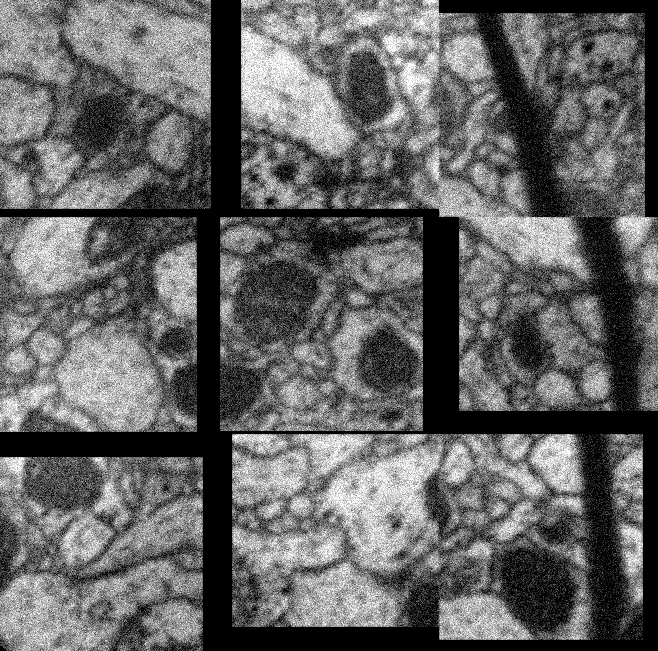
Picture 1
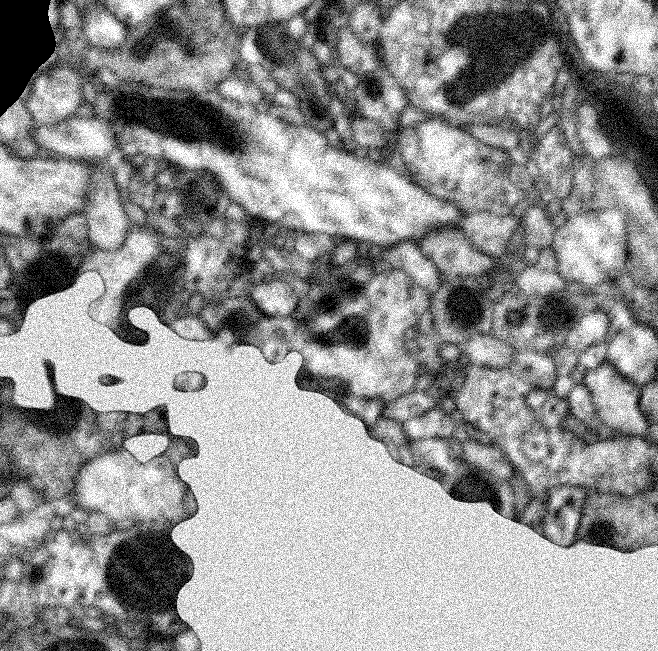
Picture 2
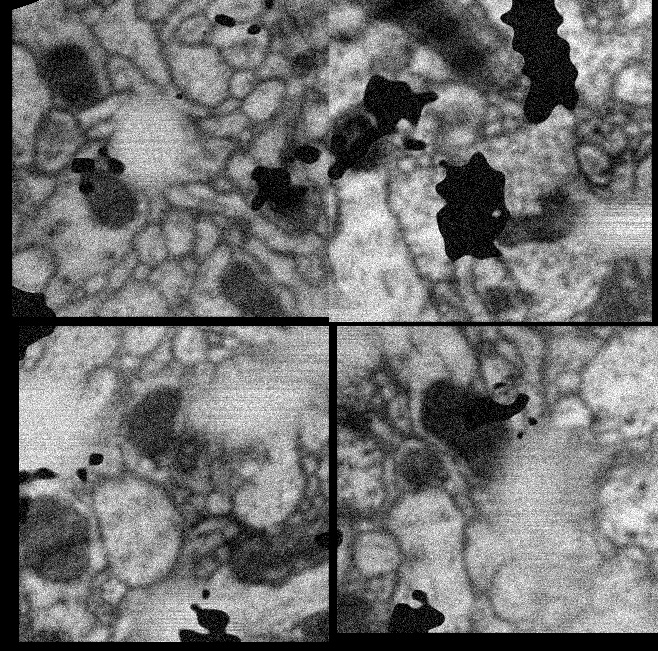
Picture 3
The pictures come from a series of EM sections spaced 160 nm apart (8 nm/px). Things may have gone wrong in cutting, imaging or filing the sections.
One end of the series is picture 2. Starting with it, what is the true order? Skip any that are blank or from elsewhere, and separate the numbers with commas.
2, 3, 1

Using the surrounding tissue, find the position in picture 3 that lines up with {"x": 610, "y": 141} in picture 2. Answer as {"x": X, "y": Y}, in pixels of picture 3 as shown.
{"x": 446, "y": 69}

